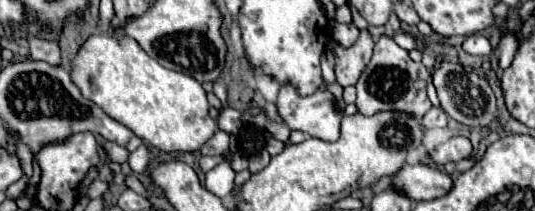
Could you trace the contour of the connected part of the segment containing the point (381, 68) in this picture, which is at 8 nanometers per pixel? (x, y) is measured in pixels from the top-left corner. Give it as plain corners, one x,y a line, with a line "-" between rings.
380,36
368,66
362,70
362,76
356,82
356,108
364,116
372,116
380,110
404,110
416,118
422,118
432,106
426,94
428,78
430,70
424,68
424,64
416,64
408,56
408,50
400,48
394,38

